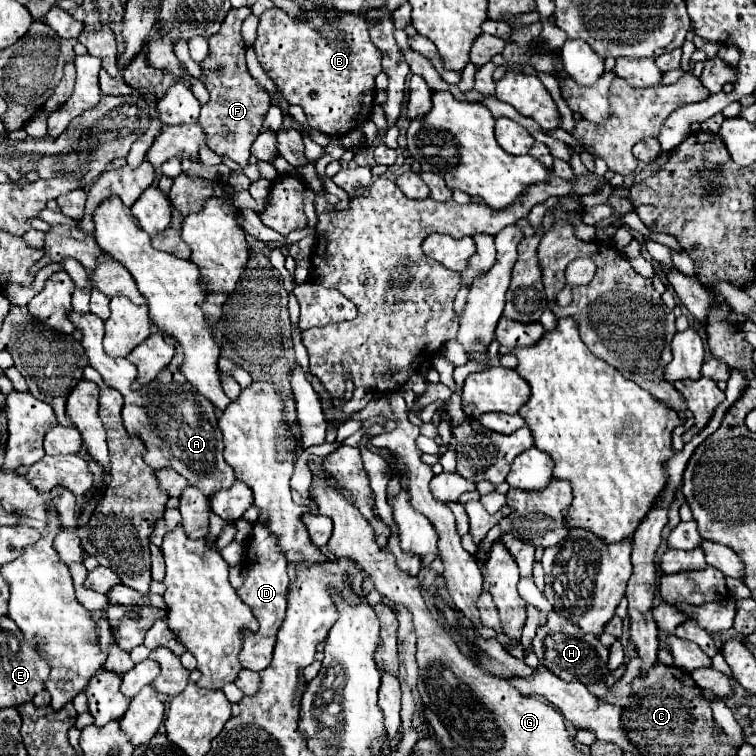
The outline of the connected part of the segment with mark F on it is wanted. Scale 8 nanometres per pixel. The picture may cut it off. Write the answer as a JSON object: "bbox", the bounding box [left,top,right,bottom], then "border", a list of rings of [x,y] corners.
{"bbox":[199,8,271,166],"border":[[[231,8],[225,16],[219,34],[209,38],[209,56],[200,67],[205,75],[204,84],[210,93],[210,100],[201,106],[199,122],[207,132],[209,148],[225,158],[235,160],[239,166],[245,166],[251,152],[251,142],[263,126],[263,118],[271,106],[269,94],[257,84],[249,74],[245,64],[245,42],[241,38],[241,24],[251,14],[251,8]]]}

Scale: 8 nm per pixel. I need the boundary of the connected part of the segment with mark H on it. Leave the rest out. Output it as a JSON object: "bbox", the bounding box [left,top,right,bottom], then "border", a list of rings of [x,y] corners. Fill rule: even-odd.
{"bbox":[533,612,611,686],"border":[[[553,612],[547,624],[537,630],[537,636],[533,638],[533,650],[541,666],[551,670],[561,680],[577,680],[589,686],[611,674],[611,670],[607,670],[607,664],[605,664],[609,658],[609,650],[599,642],[599,638],[591,634],[583,634],[575,624],[567,622],[557,612]]]}

